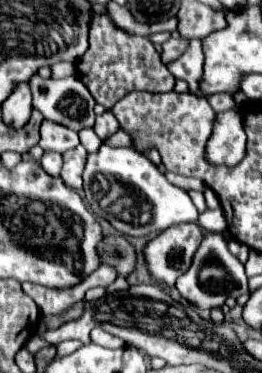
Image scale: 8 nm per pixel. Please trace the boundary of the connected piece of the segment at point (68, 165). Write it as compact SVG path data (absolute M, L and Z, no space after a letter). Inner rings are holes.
M82 145L70 149L70 153L64 153L64 165L62 165L62 179L66 185L70 185L76 191L82 191L82 169L86 163L86 149Z

